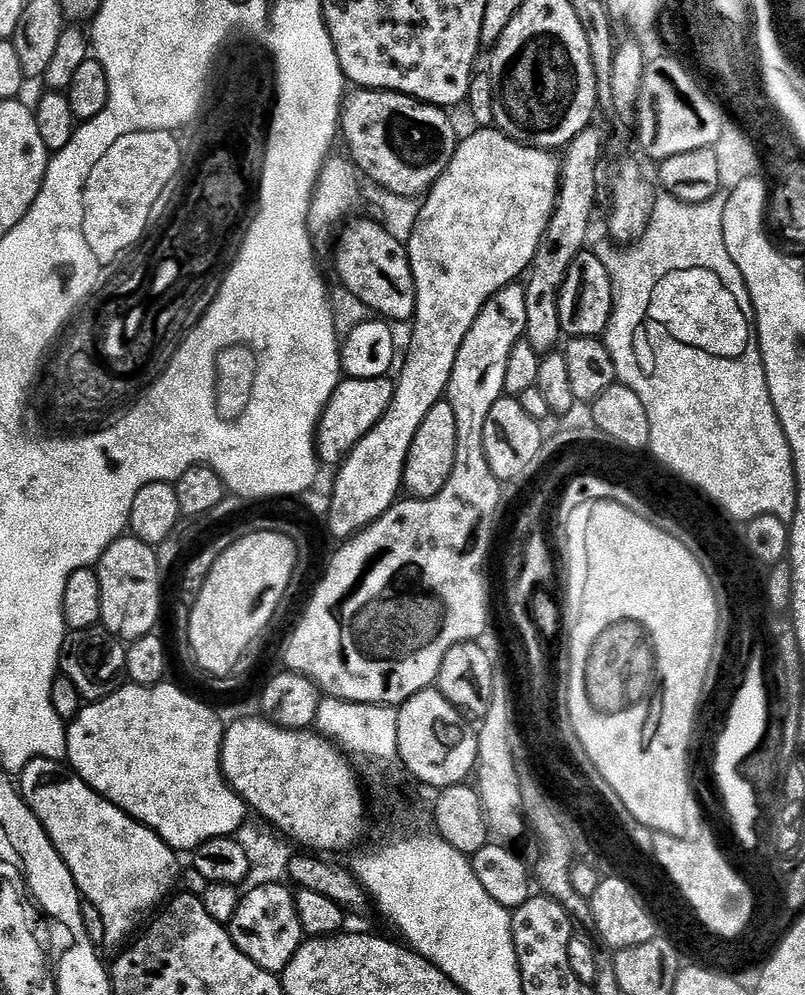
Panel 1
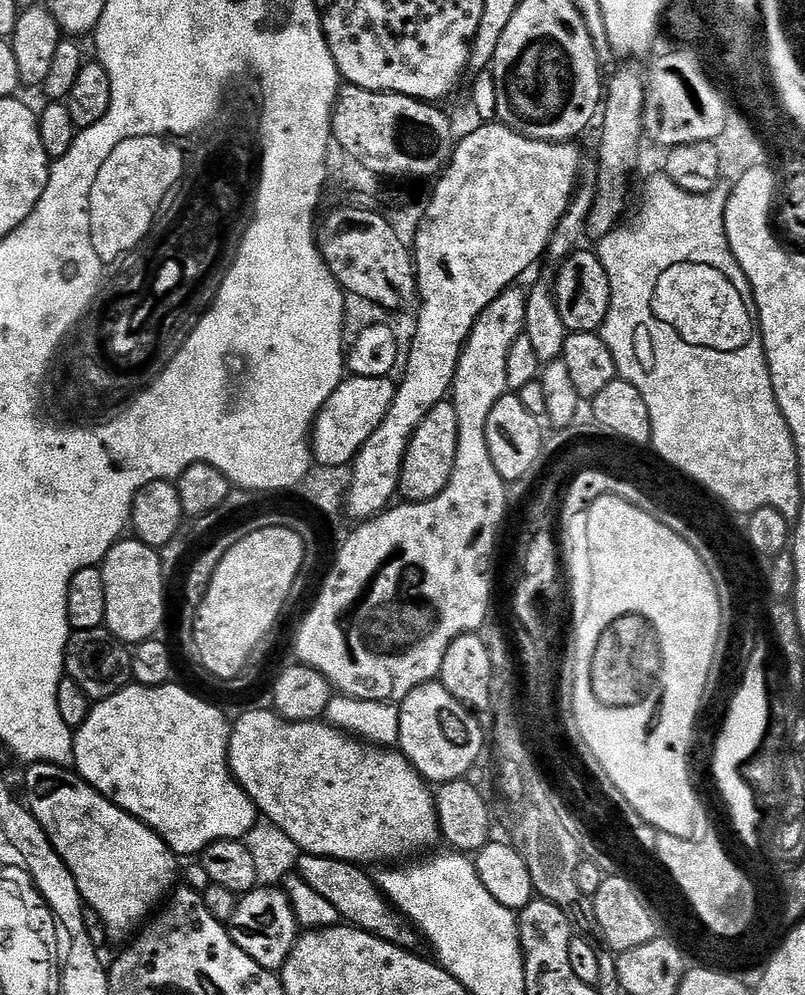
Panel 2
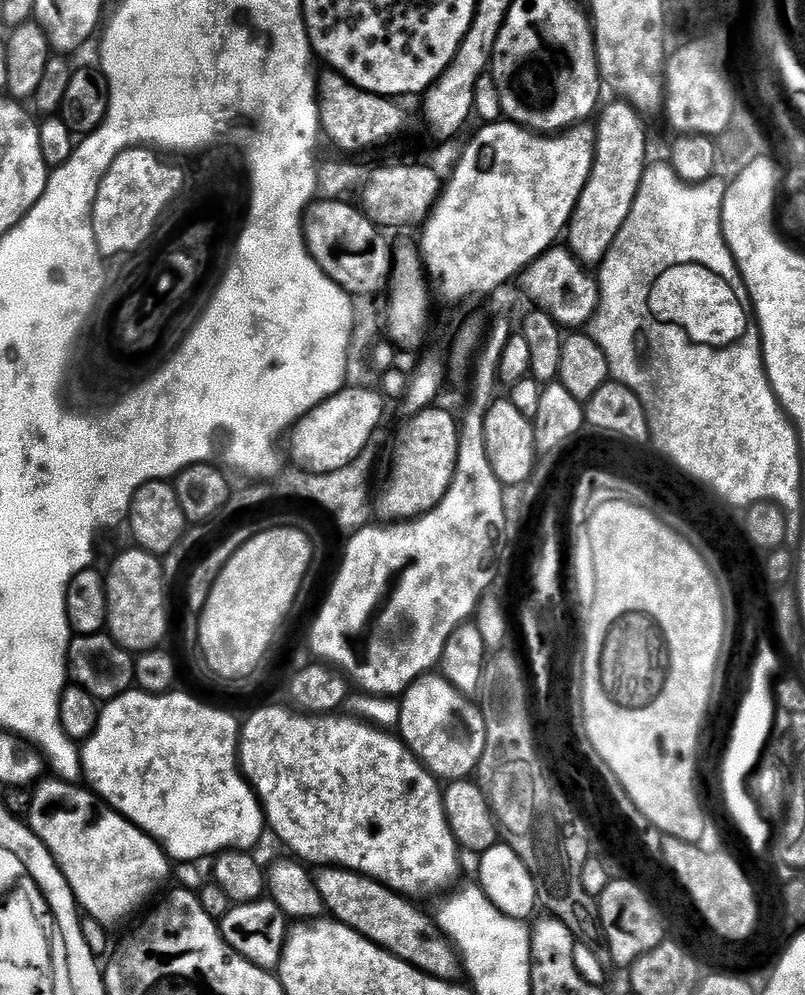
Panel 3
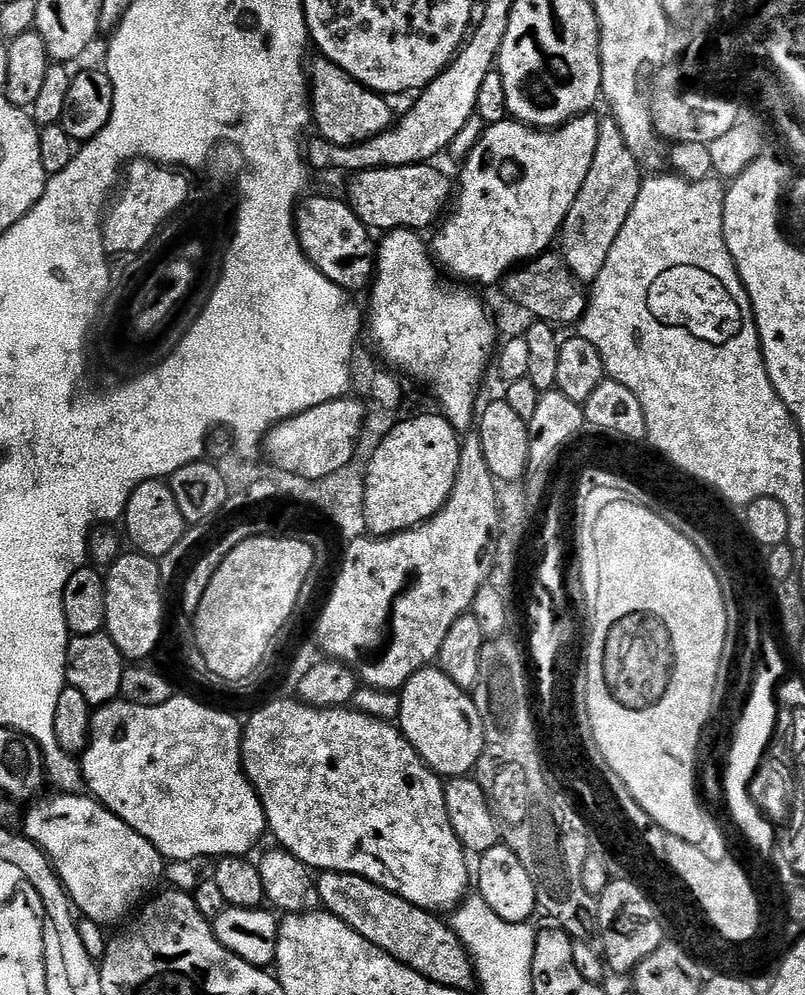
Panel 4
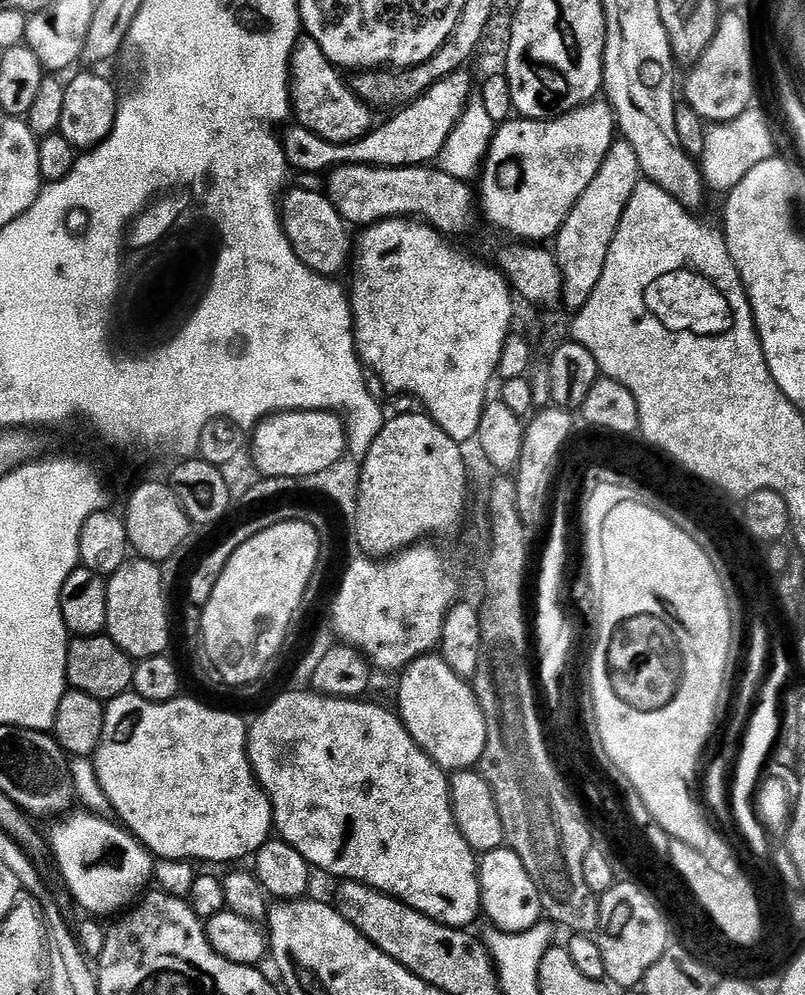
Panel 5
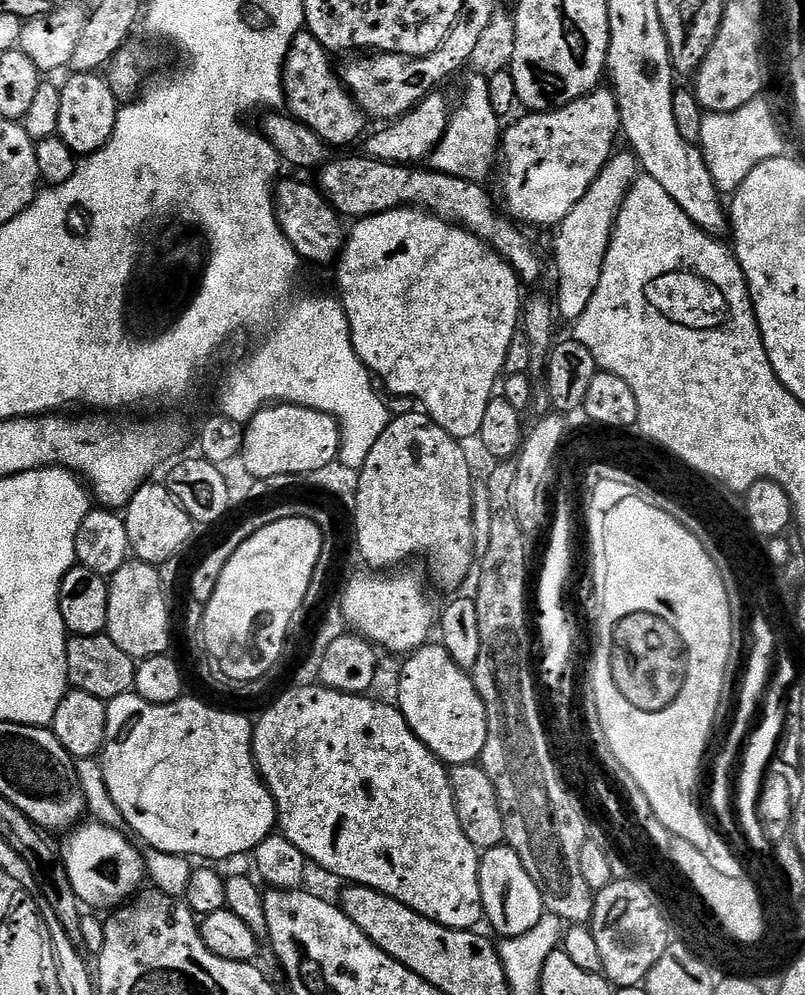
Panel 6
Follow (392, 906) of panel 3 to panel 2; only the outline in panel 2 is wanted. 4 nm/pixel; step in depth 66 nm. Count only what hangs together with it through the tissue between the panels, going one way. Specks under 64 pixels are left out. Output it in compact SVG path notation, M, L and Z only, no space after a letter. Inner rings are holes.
M302 854L297 859L294 872L306 882L306 886L310 886L317 894L322 894L322 898L326 898L326 902L330 902L330 906L338 910L341 921L353 928L360 928L363 932L369 932L379 940L397 944L400 948L412 950L417 947L415 944L418 936L412 925L388 903L373 879L371 882L364 873L367 871L346 860Z

